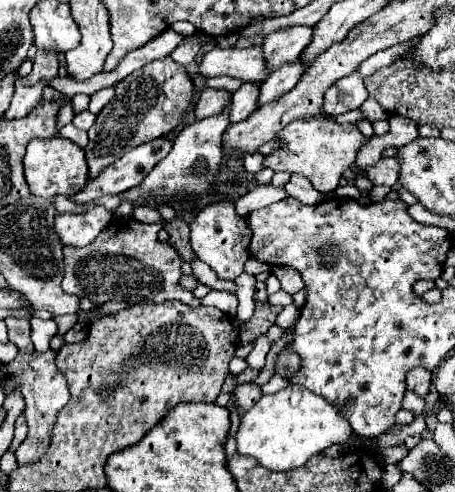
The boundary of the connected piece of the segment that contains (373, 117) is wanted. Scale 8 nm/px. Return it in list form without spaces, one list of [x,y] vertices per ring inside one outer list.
[[[368,98],[368,100],[360,106],[360,110],[364,112],[364,116],[366,116],[370,122],[376,122],[376,120],[384,120],[384,118],[388,118],[388,114],[382,110],[382,106],[380,106],[374,98]]]

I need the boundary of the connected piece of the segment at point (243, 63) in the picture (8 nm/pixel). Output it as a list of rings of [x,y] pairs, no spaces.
[[[260,46],[250,48],[214,48],[208,54],[204,54],[200,62],[200,72],[204,76],[234,76],[244,82],[256,82],[266,80],[270,76],[270,70],[266,66],[266,60],[262,56]]]

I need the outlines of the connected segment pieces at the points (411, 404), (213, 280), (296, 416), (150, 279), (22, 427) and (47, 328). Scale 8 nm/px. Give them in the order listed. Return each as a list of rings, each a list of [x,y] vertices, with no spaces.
[[[406,390],[406,396],[404,396],[402,404],[404,404],[404,408],[412,410],[416,416],[424,412],[424,400],[418,398],[418,396],[414,396],[414,392],[408,392],[408,390]]]
[[[194,258],[194,260],[192,260],[192,270],[194,270],[194,274],[198,276],[198,280],[200,280],[202,284],[206,284],[208,288],[212,288],[212,290],[222,290],[222,292],[230,292],[230,294],[236,292],[236,284],[234,284],[234,282],[220,280],[202,260]]]
[[[290,384],[274,394],[264,394],[248,412],[244,412],[236,442],[240,454],[254,456],[268,470],[300,468],[310,456],[320,454],[334,444],[340,444],[346,450],[360,448],[342,408],[296,384]]]
[[[116,218],[110,222],[110,228],[102,230],[102,236],[94,240],[94,244],[88,244],[86,248],[64,248],[64,278],[62,278],[62,290],[68,294],[74,294],[78,298],[88,298],[96,304],[104,304],[110,300],[116,302],[166,302],[166,300],[180,300],[188,306],[198,306],[200,298],[194,298],[192,292],[178,286],[178,278],[182,278],[180,270],[180,256],[170,244],[158,242],[158,232],[162,230],[162,224],[144,224],[134,218]]]
[[[21,414],[15,423],[14,430],[14,442],[12,442],[12,446],[10,446],[10,451],[15,451],[18,446],[22,443],[22,441],[26,438],[28,433],[28,426],[25,420],[24,414]]]
[[[38,316],[30,318],[30,326],[32,326],[32,342],[34,348],[38,352],[44,352],[49,349],[52,336],[57,333],[57,324],[52,318],[50,320],[42,320]]]

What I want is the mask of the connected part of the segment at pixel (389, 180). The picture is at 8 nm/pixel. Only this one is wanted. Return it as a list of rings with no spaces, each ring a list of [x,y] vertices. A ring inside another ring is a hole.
[[[398,156],[380,158],[374,166],[368,166],[362,171],[373,183],[396,184],[398,182]]]

